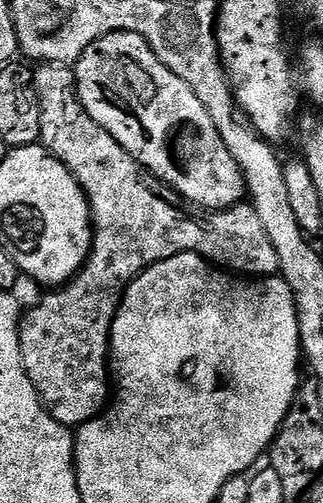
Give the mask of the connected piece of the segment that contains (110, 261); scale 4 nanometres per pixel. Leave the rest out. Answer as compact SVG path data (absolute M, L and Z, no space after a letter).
M39 63L34 68L34 85L40 98L41 145L54 155L76 178L90 203L90 219L94 225L94 241L86 259L86 265L67 284L55 287L35 308L26 308L20 325L20 350L24 358L24 370L36 386L43 406L56 418L56 422L74 430L93 420L107 407L112 392L110 359L110 331L112 322L122 304L128 286L144 270L156 262L164 262L176 254L194 252L211 264L247 278L279 275L280 258L276 258L276 246L260 222L254 205L249 202L233 208L207 210L191 204L179 192L175 192L163 180L157 180L146 167L108 130L104 130L84 110L78 101L78 77L69 64Z

